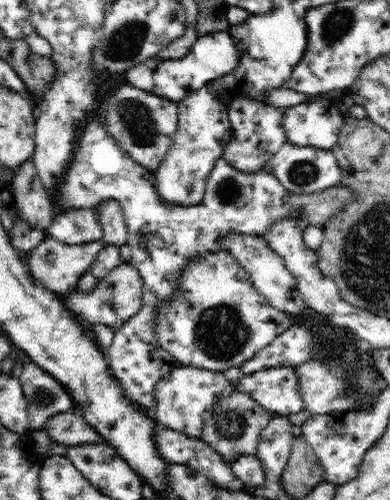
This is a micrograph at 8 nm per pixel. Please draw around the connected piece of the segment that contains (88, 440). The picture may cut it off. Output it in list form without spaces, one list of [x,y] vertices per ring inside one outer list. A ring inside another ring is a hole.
[[[62,413],[46,420],[43,432],[56,444],[64,447],[82,444],[105,444],[106,441],[92,429],[79,413]]]

